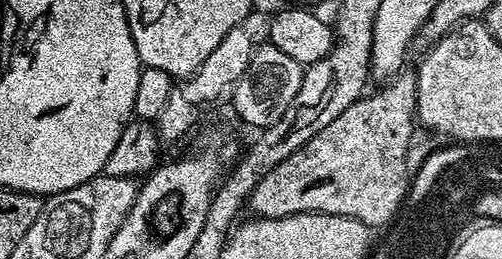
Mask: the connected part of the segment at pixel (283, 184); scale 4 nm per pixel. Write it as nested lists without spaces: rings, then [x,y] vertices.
[[[405,69],[394,78],[387,80],[381,87],[384,88],[374,92],[372,96],[369,94],[367,97],[356,99],[354,105],[350,105],[350,109],[342,109],[342,113],[338,113],[338,117],[334,117],[334,121],[330,121],[330,125],[326,125],[326,129],[322,129],[322,133],[314,133],[314,137],[310,137],[310,141],[306,141],[306,145],[302,145],[302,149],[290,153],[290,157],[286,157],[286,161],[282,161],[282,165],[274,165],[274,169],[270,169],[270,173],[266,173],[266,177],[262,177],[262,181],[258,181],[254,193],[246,204],[247,210],[249,212],[252,210],[251,214],[261,219],[281,219],[287,215],[341,215],[362,221],[370,229],[377,229],[376,227],[382,226],[383,223],[391,224],[400,215],[410,188],[408,146],[412,143],[412,126],[417,126],[418,123],[416,76],[411,70]]]

